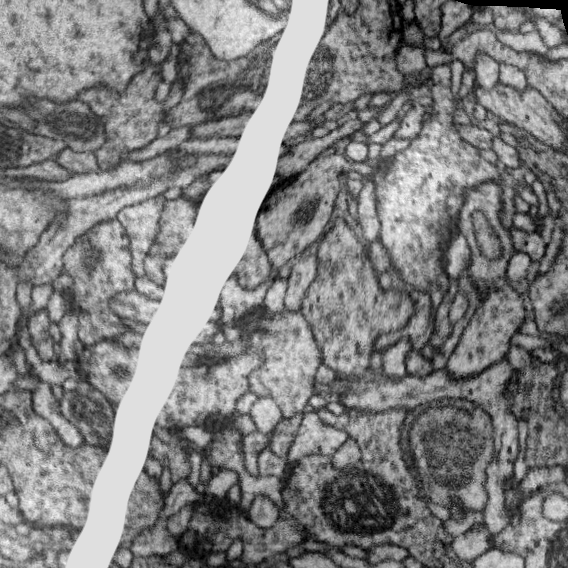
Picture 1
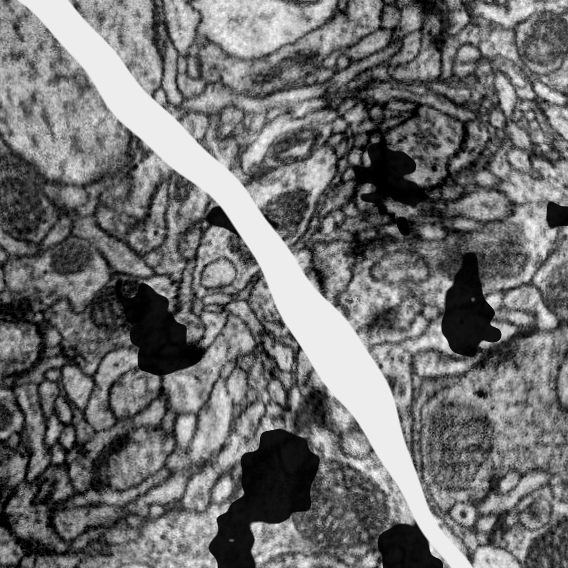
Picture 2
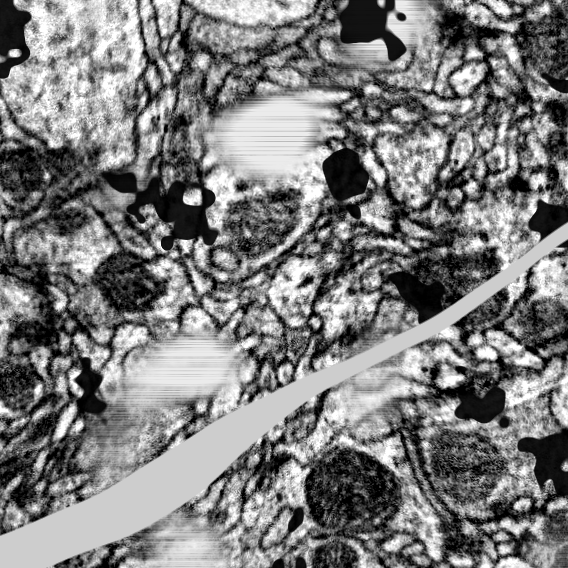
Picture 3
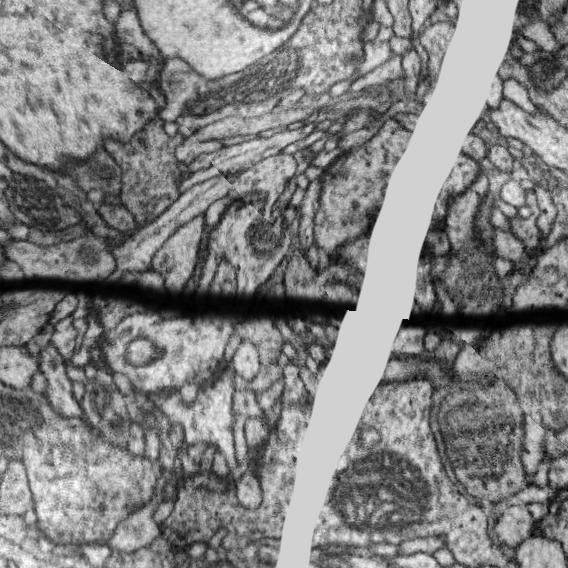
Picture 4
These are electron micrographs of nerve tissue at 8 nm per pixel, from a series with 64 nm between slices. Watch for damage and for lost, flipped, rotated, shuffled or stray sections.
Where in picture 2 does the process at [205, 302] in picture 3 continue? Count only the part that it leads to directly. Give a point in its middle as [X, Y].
[215, 321]

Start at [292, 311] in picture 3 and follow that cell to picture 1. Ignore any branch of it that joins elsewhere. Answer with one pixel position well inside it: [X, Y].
[302, 276]

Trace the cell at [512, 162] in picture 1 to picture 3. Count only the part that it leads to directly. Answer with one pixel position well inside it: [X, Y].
[487, 135]

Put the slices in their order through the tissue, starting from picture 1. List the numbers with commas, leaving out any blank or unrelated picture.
1, 4, 2, 3

